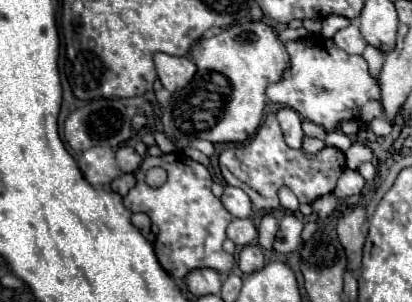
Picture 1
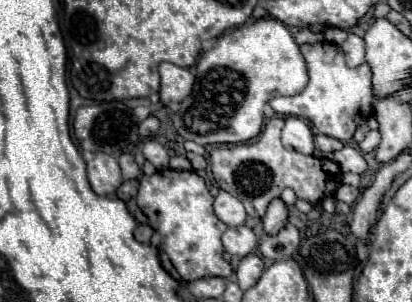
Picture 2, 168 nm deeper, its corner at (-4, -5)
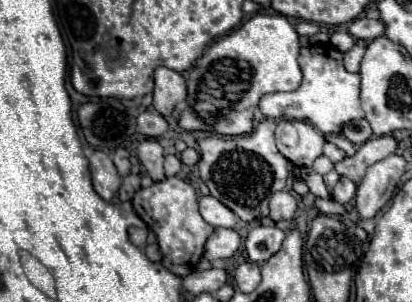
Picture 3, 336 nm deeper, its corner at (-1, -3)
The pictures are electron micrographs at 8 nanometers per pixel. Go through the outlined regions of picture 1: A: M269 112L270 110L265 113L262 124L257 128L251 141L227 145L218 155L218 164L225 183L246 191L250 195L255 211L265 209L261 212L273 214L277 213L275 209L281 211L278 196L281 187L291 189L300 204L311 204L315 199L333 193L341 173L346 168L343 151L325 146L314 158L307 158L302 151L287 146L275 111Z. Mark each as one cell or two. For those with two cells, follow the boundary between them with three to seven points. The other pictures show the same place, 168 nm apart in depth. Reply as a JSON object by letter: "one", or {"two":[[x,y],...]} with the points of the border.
{"A":"one"}

